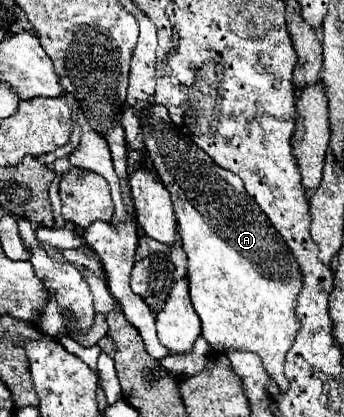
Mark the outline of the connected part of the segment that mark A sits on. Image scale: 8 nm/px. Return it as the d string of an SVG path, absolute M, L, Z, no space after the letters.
M149 104L145 110L141 110L139 120L143 120L143 142L153 162L153 168L157 170L175 204L179 236L189 260L187 276L191 302L203 324L201 336L213 350L219 352L237 350L259 354L267 374L277 382L279 390L285 390L287 380L283 376L283 362L299 330L299 320L293 312L293 304L297 292L301 290L301 274L293 254L285 246L279 232L265 218L261 208L247 196L241 180L233 172L219 168L197 144L181 134L173 126L163 106Z

